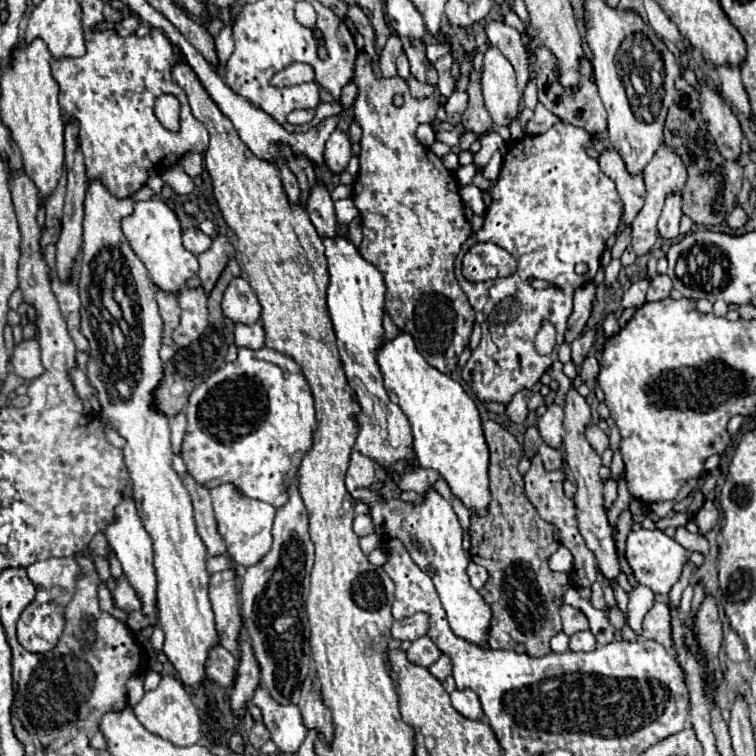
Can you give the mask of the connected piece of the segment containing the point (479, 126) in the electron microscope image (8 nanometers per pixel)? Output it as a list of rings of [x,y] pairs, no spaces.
[[[470,80],[466,92],[468,92],[468,106],[462,114],[462,124],[466,126],[466,130],[470,130],[474,134],[486,134],[492,120],[490,120],[490,114],[486,112],[480,84]]]

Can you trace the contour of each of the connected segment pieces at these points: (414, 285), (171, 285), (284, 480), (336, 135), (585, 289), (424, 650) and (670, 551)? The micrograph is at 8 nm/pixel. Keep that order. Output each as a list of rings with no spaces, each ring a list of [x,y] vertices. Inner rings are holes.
[[[362,50],[356,58],[354,82],[358,86],[358,96],[354,102],[354,118],[362,126],[362,152],[360,152],[360,172],[352,186],[352,200],[360,212],[362,220],[362,244],[358,252],[364,260],[374,264],[386,282],[386,312],[392,322],[406,334],[414,338],[416,350],[422,352],[424,360],[444,374],[450,374],[458,364],[458,354],[470,340],[474,326],[474,310],[466,300],[466,294],[458,286],[454,276],[454,260],[470,236],[470,224],[462,212],[462,200],[458,194],[458,180],[452,172],[442,166],[442,160],[426,146],[416,140],[418,124],[432,122],[438,110],[434,96],[416,100],[406,88],[406,80],[394,76],[390,80],[376,78],[372,68],[372,58]],[[394,94],[404,96],[404,104],[396,108],[392,104]]]
[[[152,198],[146,202],[136,202],[132,216],[122,220],[122,230],[136,252],[136,256],[146,266],[152,282],[156,288],[168,294],[180,294],[188,288],[188,280],[198,274],[198,260],[194,254],[186,252],[182,246],[182,232],[180,222],[172,208],[162,198]]]
[[[240,348],[236,362],[222,366],[204,380],[204,384],[194,388],[184,412],[188,428],[182,442],[182,458],[196,484],[208,490],[220,484],[234,484],[242,496],[256,498],[272,506],[282,506],[286,502],[286,488],[294,482],[300,460],[312,444],[316,424],[310,386],[294,360],[272,348]]]
[[[334,130],[332,136],[326,142],[326,150],[324,150],[324,160],[326,166],[334,172],[340,174],[348,168],[348,160],[350,160],[350,140],[344,132]]]
[[[590,282],[590,284],[578,288],[578,292],[574,292],[574,312],[568,320],[566,344],[572,344],[584,332],[584,326],[586,326],[586,322],[590,318],[590,312],[592,312],[594,290],[596,290],[596,286]]]
[[[422,636],[422,638],[414,640],[410,644],[410,648],[406,650],[408,660],[416,666],[422,666],[422,668],[428,668],[430,664],[434,664],[440,658],[440,654],[442,652],[436,648],[436,644],[428,636]]]
[[[632,530],[626,540],[626,558],[634,570],[636,580],[648,586],[654,594],[668,594],[678,582],[684,564],[688,562],[688,552],[674,538],[666,536],[662,530]]]

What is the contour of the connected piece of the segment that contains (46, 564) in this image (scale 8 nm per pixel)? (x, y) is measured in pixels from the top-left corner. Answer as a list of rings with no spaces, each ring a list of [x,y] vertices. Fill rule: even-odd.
[[[50,558],[38,564],[32,564],[26,568],[32,584],[36,586],[36,598],[26,606],[22,612],[24,622],[18,628],[18,642],[32,654],[44,654],[52,650],[62,636],[64,628],[64,608],[72,600],[74,594],[74,580],[80,572],[78,564],[74,564],[74,558]],[[54,622],[54,624],[52,624]]]

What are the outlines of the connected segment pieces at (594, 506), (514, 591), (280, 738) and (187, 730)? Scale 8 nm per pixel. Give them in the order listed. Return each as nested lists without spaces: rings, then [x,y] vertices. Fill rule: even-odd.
[[[570,388],[570,392],[566,394],[566,406],[564,406],[564,428],[566,428],[564,452],[566,452],[566,462],[576,478],[576,488],[578,488],[576,496],[574,496],[578,528],[580,528],[580,534],[582,534],[588,550],[592,550],[592,554],[596,556],[598,572],[612,584],[612,580],[616,580],[620,576],[620,564],[618,564],[618,556],[616,556],[612,524],[608,522],[608,510],[604,506],[604,484],[598,476],[598,470],[602,468],[602,458],[592,450],[592,446],[584,438],[584,428],[588,426],[588,422],[590,422],[590,406],[574,388]]]
[[[494,420],[484,422],[484,436],[490,448],[492,502],[484,518],[470,518],[470,558],[488,570],[488,582],[480,588],[482,598],[492,608],[488,644],[492,650],[514,650],[518,654],[542,658],[552,652],[552,636],[562,632],[562,596],[572,586],[570,574],[554,572],[548,566],[548,558],[562,546],[560,530],[544,522],[524,496],[524,480],[516,470],[522,458],[518,440]]]
[[[262,686],[256,688],[252,696],[252,704],[262,710],[262,720],[272,734],[274,744],[282,752],[298,752],[298,746],[306,738],[306,728],[302,724],[302,716],[296,704],[280,704],[276,702],[268,690]]]
[[[164,676],[160,680],[160,686],[152,692],[146,692],[144,698],[132,710],[146,730],[158,734],[160,738],[164,738],[176,746],[194,746],[204,740],[202,720],[200,720],[198,708],[192,704],[188,692],[184,690],[184,686],[178,678]]]

